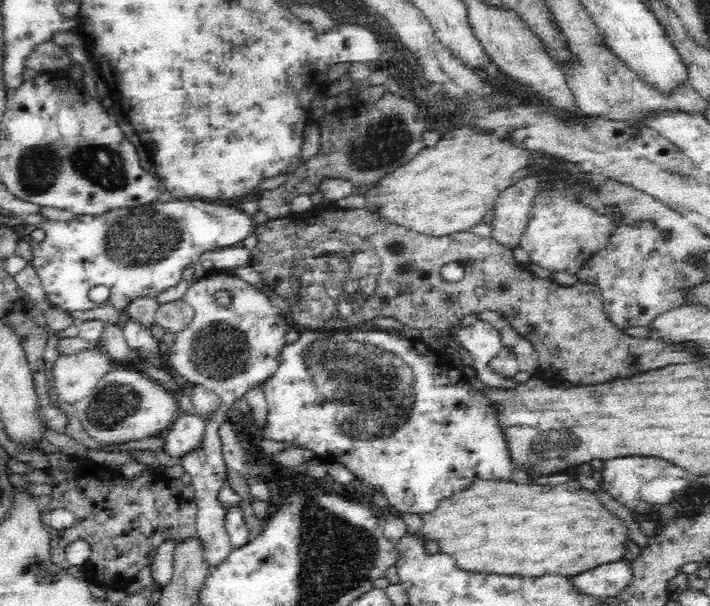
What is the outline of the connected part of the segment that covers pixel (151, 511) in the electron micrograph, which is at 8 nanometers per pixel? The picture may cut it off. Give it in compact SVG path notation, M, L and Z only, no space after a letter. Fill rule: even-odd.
M57 447L53 452L44 452L48 466L44 471L50 474L52 478L52 492L47 497L44 497L41 505L42 525L48 531L49 556L50 563L57 564L64 570L65 548L72 544L75 540L82 540L92 547L91 555L88 560L88 568L91 568L94 573L94 580L106 584L106 586L125 586L132 582L132 578L138 574L146 566L150 566L150 554L158 551L164 543L172 543L174 550L179 547L179 544L190 543L196 536L196 517L197 504L194 502L182 502L182 496L176 495L168 490L166 482L158 482L154 471L158 470L154 465L152 469L142 472L134 476L134 478L118 478L116 476L78 476L72 470L78 470L78 466L74 468L72 462L68 460L68 455L64 454ZM65 508L74 514L75 523L72 528L65 531L52 532L48 526L48 514L51 510Z

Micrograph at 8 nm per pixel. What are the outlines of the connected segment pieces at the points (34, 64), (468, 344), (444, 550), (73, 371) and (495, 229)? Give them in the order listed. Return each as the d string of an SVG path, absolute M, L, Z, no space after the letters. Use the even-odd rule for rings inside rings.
M53 41L41 42L24 58L24 68L32 68L39 73L53 72L58 68L69 67L68 50Z
M480 321L468 328L457 328L453 333L458 338L462 351L468 352L468 358L470 358L468 365L474 368L475 377L482 384L493 386L512 383L512 380L496 375L489 367L490 360L503 350L500 335L490 324Z
M476 480L466 490L452 494L438 503L432 512L419 514L422 525L410 534L420 543L436 544L438 556L452 559L453 567L470 573L540 578L548 574L569 578L622 560L624 538L628 530L618 518L608 514L604 506L586 490L577 490L575 481L564 486L516 484L496 480Z
M96 347L76 357L60 357L53 366L58 397L73 405L88 395L113 368Z
M529 173L526 177L522 178L519 182L515 182L508 188L505 188L499 193L498 198L494 200L492 208L488 210L488 214L492 216L490 220L490 237L500 243L500 245L512 249L518 245L521 230L524 228L525 217L528 214L531 201L535 197L538 179L533 174Z

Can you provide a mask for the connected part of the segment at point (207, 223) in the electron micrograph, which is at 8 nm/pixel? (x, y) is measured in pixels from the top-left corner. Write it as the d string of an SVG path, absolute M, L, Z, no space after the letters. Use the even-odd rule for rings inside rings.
M185 197L184 199L176 199L170 202L148 202L148 204L134 204L128 206L118 206L118 208L108 208L104 212L88 213L86 214L74 214L69 217L68 220L44 220L43 222L36 222L35 224L29 224L25 222L22 226L18 227L20 238L29 244L29 266L36 273L38 280L41 281L41 289L45 293L47 299L56 305L62 311L69 312L88 312L88 310L94 310L96 308L104 308L104 306L110 306L114 310L120 311L126 308L126 305L136 300L150 299L154 300L162 292L166 292L168 288L174 288L174 286L181 286L183 284L182 274L184 270L188 270L190 266L194 266L196 262L200 262L207 252L222 250L225 248L234 247L240 240L244 240L246 235L250 233L254 228L250 225L248 215L242 212L237 206L228 207L224 204L216 204L214 200L204 200L203 198ZM40 228L44 230L44 240L35 242L30 237L32 230ZM96 286L106 286L110 291L110 297L102 304L97 304L89 300L88 293L91 288Z

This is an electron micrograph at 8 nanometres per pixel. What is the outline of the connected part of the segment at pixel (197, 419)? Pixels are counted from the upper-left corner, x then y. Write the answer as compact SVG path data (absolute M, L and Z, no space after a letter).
M178 406L174 410L174 421L165 433L165 450L169 455L180 457L188 450L196 448L201 433L204 433L204 419L200 415L184 412Z

